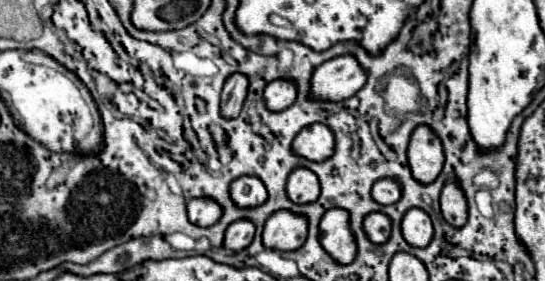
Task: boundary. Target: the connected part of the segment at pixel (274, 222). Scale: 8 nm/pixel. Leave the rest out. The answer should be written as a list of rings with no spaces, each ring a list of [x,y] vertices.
[[[290,211],[274,213],[262,233],[262,245],[274,251],[296,251],[304,245],[308,233],[308,223],[302,215]]]

